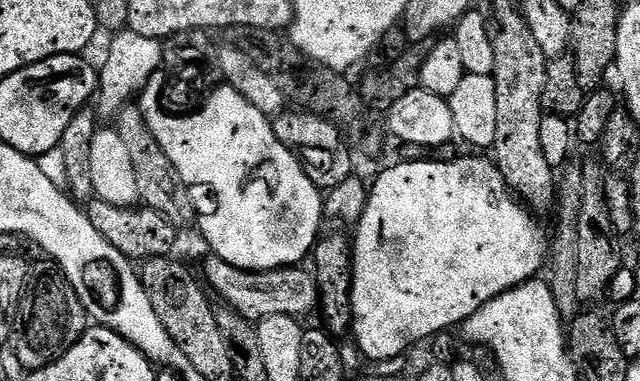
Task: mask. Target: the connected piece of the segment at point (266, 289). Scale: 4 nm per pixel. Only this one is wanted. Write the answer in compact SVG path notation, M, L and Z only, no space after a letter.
M209 257L205 263L203 279L209 287L213 286L212 294L217 294L224 306L232 307L244 319L250 321L260 321L276 315L302 317L301 315L307 314L312 307L314 310L318 306L317 281L312 270L301 265L270 271L244 271L235 265L227 265L227 261Z

